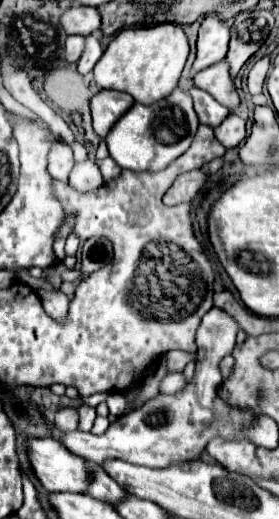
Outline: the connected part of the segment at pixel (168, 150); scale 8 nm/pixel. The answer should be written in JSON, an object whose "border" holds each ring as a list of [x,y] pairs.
{"border":[[[174,88],[174,92],[160,102],[154,102],[150,106],[134,104],[130,112],[126,112],[122,120],[114,124],[112,132],[106,136],[106,144],[110,156],[116,160],[120,168],[138,170],[138,172],[140,170],[158,172],[188,150],[188,146],[196,136],[198,126],[200,122],[192,108],[188,92],[184,92],[182,88]]]}

